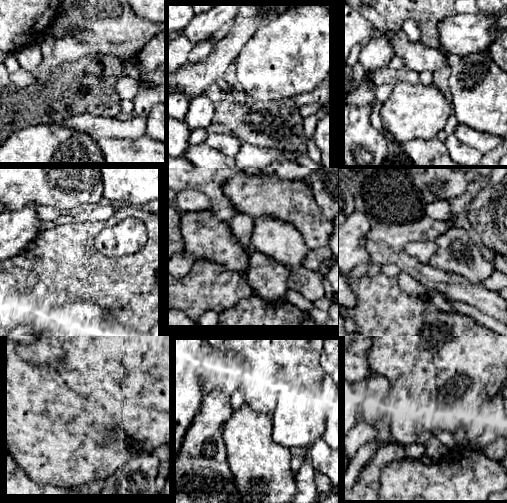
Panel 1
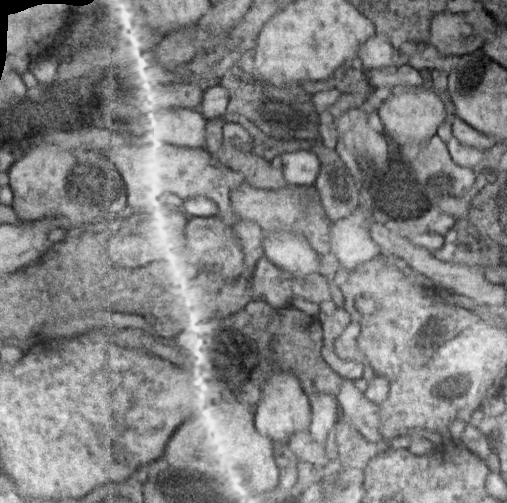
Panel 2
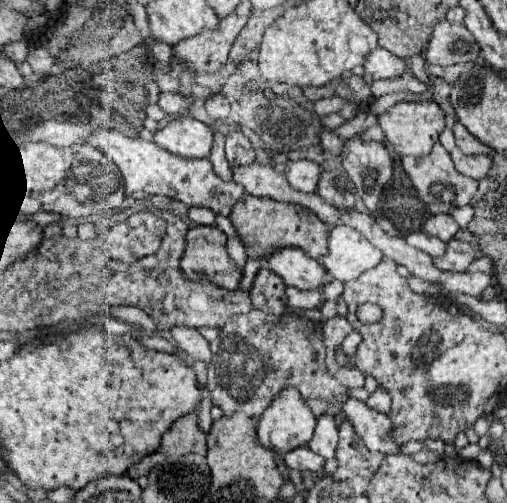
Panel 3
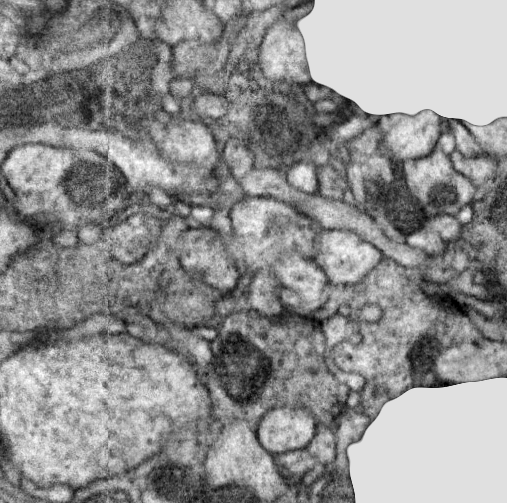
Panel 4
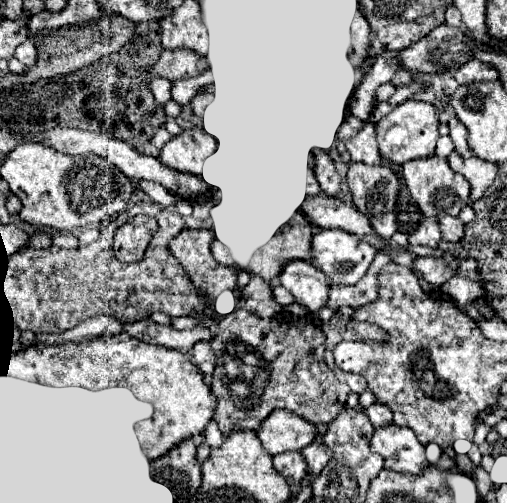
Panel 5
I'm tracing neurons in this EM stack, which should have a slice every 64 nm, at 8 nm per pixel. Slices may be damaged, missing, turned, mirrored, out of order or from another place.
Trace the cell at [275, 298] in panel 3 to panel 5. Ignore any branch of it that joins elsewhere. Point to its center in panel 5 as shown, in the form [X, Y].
[257, 298]

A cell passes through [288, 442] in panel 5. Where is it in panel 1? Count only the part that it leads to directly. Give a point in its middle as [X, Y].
[299, 418]

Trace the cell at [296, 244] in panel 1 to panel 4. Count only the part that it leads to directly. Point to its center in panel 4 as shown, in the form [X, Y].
[297, 272]

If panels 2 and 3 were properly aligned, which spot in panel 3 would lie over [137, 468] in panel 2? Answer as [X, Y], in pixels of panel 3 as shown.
[135, 460]

